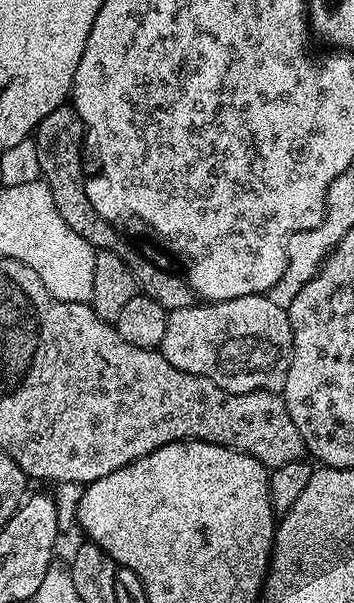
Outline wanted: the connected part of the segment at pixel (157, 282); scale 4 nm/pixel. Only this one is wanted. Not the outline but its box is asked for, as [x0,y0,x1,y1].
[35,106,195,310]

